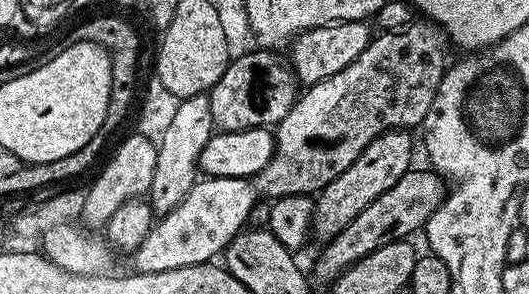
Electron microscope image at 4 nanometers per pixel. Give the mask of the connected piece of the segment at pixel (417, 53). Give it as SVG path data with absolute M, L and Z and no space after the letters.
M415 20L398 30L378 33L367 48L363 48L363 52L359 52L359 56L351 60L347 68L343 68L343 72L335 72L335 76L327 76L327 80L316 82L297 98L290 111L275 126L273 158L258 174L251 178L202 177L177 207L160 215L146 239L131 254L131 260L137 265L134 266L136 273L167 272L171 268L212 263L216 254L217 257L224 255L235 235L240 234L248 223L251 210L262 199L276 200L296 194L316 195L324 186L331 184L335 176L347 172L347 168L359 160L359 152L363 152L363 148L367 148L367 144L371 144L371 140L380 134L389 130L420 127L447 69L444 46L447 46L447 42L442 31L429 20Z

